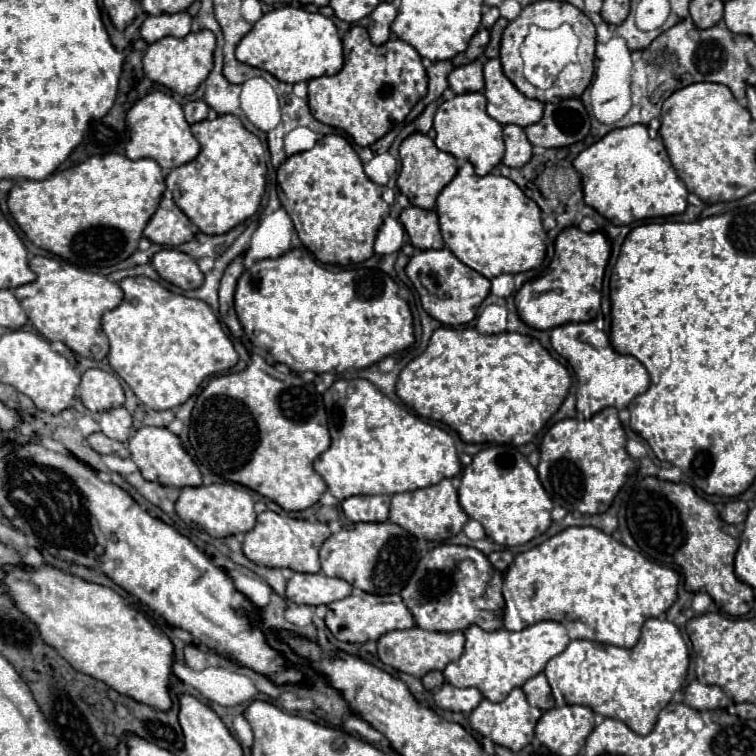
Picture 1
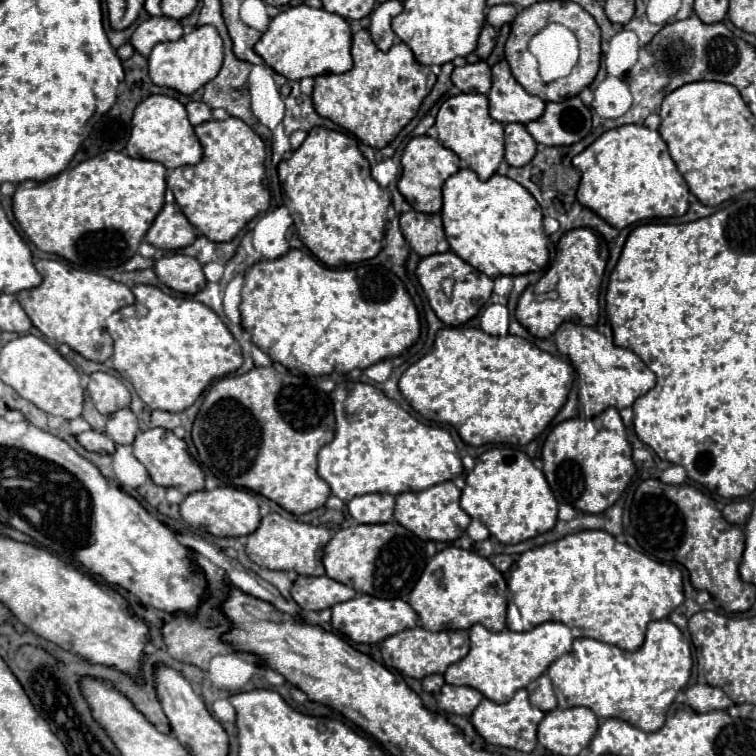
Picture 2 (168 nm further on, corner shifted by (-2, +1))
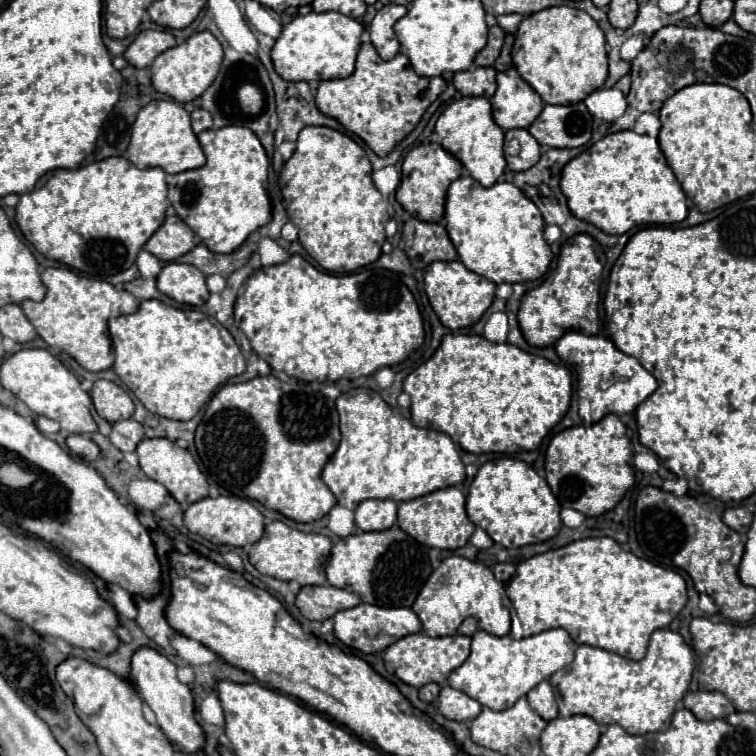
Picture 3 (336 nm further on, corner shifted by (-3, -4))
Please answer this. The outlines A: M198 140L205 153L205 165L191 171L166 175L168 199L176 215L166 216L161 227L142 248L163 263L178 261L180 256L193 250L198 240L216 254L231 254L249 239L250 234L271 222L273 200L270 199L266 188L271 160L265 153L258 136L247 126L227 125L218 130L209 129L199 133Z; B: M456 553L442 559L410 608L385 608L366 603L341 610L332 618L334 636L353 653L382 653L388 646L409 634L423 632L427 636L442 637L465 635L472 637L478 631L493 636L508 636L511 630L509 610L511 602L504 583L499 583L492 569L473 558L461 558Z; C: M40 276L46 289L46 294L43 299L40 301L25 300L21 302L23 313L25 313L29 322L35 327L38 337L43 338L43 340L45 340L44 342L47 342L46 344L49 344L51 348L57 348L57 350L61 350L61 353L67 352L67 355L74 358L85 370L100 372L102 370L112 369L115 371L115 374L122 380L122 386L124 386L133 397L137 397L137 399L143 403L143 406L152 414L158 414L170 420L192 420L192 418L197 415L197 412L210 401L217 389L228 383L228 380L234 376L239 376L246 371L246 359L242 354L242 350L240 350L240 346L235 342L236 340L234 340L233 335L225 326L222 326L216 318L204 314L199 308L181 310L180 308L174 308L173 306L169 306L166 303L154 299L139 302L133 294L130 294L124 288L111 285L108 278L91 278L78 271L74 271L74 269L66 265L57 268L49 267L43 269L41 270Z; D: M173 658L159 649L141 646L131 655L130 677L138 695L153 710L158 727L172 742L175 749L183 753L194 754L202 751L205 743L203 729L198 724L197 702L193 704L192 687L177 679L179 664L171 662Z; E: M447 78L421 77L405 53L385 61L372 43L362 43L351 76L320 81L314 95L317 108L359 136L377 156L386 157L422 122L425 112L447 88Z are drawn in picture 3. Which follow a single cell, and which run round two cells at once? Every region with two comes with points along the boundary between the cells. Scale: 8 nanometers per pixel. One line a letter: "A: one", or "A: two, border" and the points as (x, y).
A: two, border (176, 214), (195, 234), (197, 240)
B: two, border (409, 608), (420, 621), (422, 631)
C: two, border (140, 302), (137, 311), (113, 316), (107, 322), (108, 334), (114, 353), (112, 368)
D: one
E: one

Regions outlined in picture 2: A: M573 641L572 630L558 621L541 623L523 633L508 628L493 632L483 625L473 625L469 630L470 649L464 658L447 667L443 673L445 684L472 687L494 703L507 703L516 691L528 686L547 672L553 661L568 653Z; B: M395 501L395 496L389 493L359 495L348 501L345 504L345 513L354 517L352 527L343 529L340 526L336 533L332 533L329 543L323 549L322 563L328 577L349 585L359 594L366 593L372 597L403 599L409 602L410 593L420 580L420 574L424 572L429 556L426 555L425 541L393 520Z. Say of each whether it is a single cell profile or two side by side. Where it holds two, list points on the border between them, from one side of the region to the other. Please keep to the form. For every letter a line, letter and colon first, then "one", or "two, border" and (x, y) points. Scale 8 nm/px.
A: one
B: two, border (393, 520), (379, 523), (353, 522)

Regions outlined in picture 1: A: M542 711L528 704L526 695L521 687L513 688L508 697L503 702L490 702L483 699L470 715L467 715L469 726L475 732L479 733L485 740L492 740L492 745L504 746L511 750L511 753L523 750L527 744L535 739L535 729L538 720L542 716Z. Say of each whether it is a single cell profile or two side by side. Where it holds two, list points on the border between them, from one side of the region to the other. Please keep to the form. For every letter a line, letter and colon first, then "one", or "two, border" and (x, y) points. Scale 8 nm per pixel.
A: one

